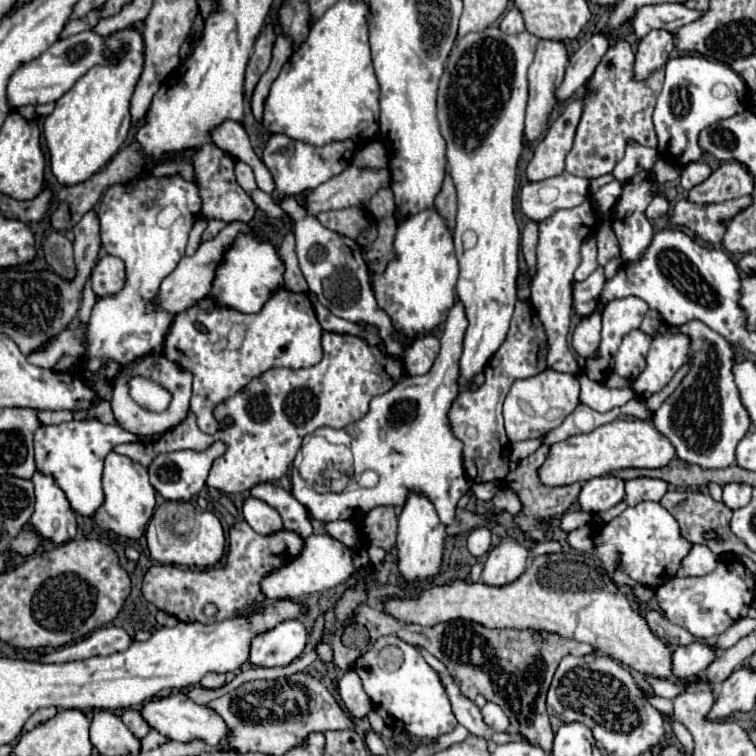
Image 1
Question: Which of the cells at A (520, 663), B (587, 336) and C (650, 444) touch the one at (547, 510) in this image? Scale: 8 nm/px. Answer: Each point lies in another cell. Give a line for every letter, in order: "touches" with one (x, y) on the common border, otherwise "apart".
A: apart
B: apart
C: touches (548, 484)

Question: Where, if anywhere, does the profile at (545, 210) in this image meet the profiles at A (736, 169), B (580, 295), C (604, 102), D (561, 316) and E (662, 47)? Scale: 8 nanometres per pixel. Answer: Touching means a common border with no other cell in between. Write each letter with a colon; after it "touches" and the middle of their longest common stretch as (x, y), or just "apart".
A: apart
B: apart
C: touches (575, 175)
D: touches (564, 208)
E: apart

